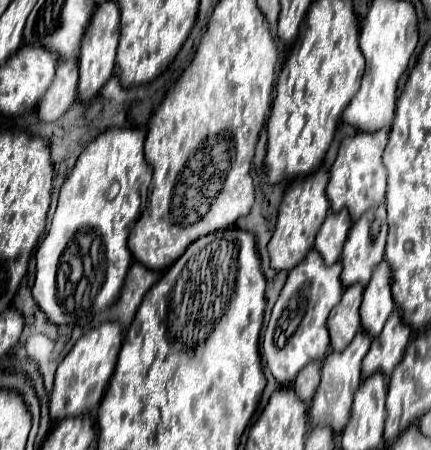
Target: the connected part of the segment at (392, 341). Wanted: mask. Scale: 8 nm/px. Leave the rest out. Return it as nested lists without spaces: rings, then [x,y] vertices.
[[[394,310],[382,334],[372,340],[372,346],[362,362],[362,378],[366,380],[374,372],[382,372],[384,376],[390,378],[398,362],[402,362],[410,334],[412,334],[410,326],[406,326],[400,312]]]

